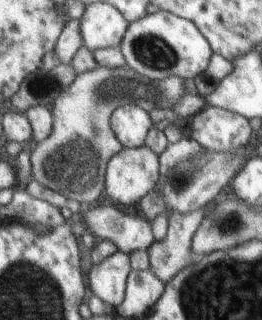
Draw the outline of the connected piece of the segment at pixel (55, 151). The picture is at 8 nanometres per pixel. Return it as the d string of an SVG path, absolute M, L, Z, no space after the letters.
M96 66L79 74L50 108L52 132L31 151L33 176L53 191L80 204L89 204L90 208L100 196L104 196L107 163L123 147L109 122L114 109L128 104L148 108L146 101L153 102L154 108L164 110L168 116L172 114L166 106L170 102L168 92L162 90L158 79L144 78L128 66L119 69Z

